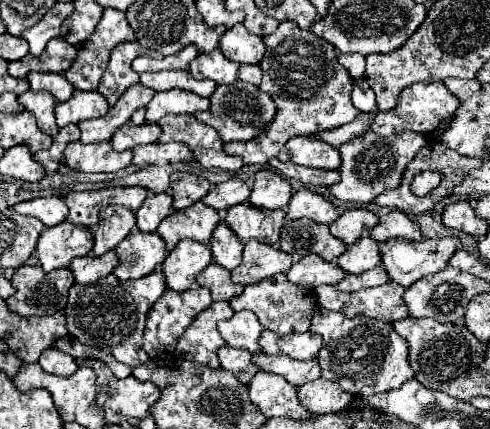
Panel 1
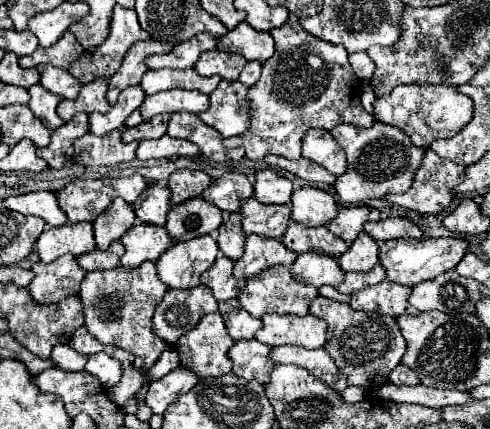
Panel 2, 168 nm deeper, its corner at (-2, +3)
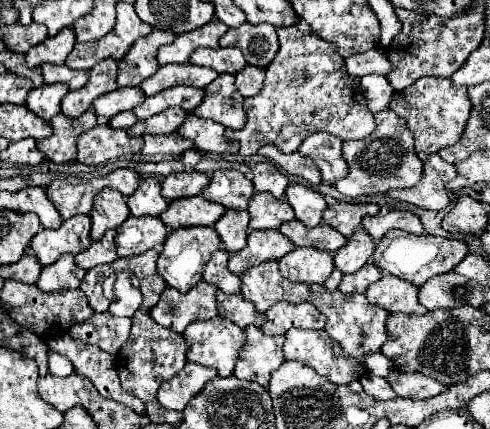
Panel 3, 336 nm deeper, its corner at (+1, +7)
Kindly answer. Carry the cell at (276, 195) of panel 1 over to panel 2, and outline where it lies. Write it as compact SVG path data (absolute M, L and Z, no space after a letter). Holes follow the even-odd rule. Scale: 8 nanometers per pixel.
M273 168L255 172L255 198L263 204L291 204L293 184Z

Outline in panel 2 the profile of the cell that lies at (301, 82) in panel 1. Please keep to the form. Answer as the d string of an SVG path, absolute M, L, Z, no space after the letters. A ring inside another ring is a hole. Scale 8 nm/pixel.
M289 14L289 20L281 28L271 30L271 36L275 40L275 54L263 64L259 82L247 90L247 98L251 104L251 128L243 136L225 138L225 148L243 146L245 156L251 160L263 160L267 154L279 154L289 160L297 160L301 158L301 140L311 128L331 130L337 124L369 128L373 124L373 116L367 114L361 106L361 84L347 60L347 52L341 46L333 46L307 34L295 14Z

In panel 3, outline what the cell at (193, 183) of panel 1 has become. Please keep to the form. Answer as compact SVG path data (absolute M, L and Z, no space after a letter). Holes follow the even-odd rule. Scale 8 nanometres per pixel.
M174 172L162 182L162 196L166 200L178 200L186 196L198 196L208 186L208 176L202 172Z

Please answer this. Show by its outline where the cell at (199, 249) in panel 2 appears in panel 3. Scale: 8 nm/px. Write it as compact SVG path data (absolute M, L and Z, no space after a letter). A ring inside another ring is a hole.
M210 226L172 230L158 256L158 274L164 278L164 282L168 286L172 286L180 292L188 292L202 280L202 268L218 248L220 248L220 238L216 234L216 230Z

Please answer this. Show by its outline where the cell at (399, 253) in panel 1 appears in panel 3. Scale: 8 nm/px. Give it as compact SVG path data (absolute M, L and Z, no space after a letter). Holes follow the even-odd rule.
M390 230L384 238L376 244L372 254L372 264L392 276L408 280L416 286L422 286L428 278L436 274L444 274L452 270L464 256L468 254L468 246L464 240L450 240L450 238L436 238L430 234L408 234L404 230Z

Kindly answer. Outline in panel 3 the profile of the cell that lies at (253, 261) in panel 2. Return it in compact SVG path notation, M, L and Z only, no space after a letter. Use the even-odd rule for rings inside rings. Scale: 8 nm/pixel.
M256 230L248 234L248 244L240 252L230 254L228 268L234 274L244 274L266 260L280 260L294 248L296 246L280 230Z

